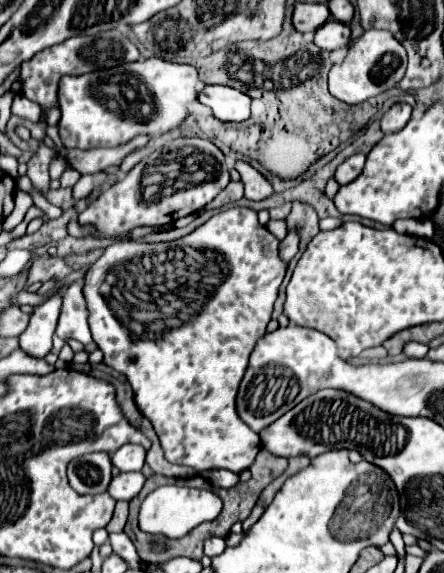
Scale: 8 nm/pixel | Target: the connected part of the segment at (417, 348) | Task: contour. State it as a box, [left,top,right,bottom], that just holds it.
[404,342,428,358]

